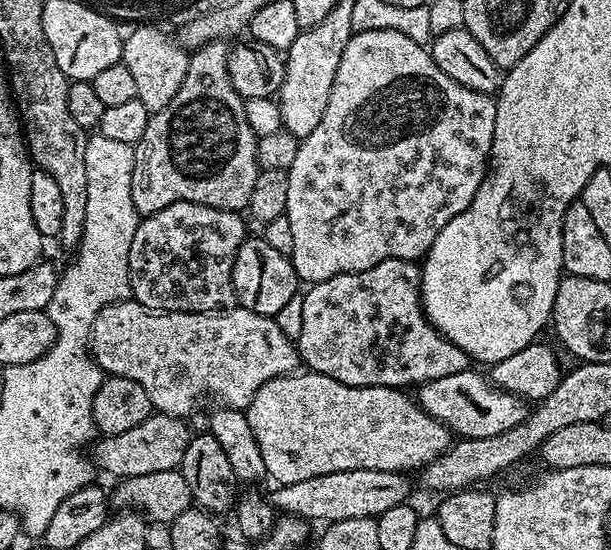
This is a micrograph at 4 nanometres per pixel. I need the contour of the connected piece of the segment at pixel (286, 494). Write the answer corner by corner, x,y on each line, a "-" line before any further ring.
352,469
351,471
331,471
327,475
315,475
315,479
302,479
299,483
290,485
277,485
271,493
271,504
274,510
291,517
302,517
310,523
328,523
342,521
343,519
376,518
383,515
391,507
406,504
409,498
409,481
404,472
379,471
378,469

